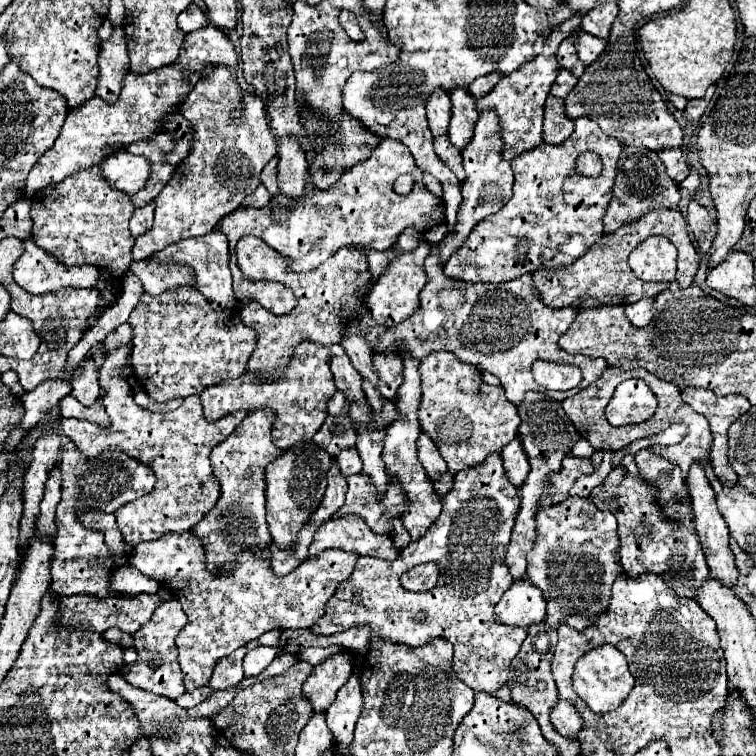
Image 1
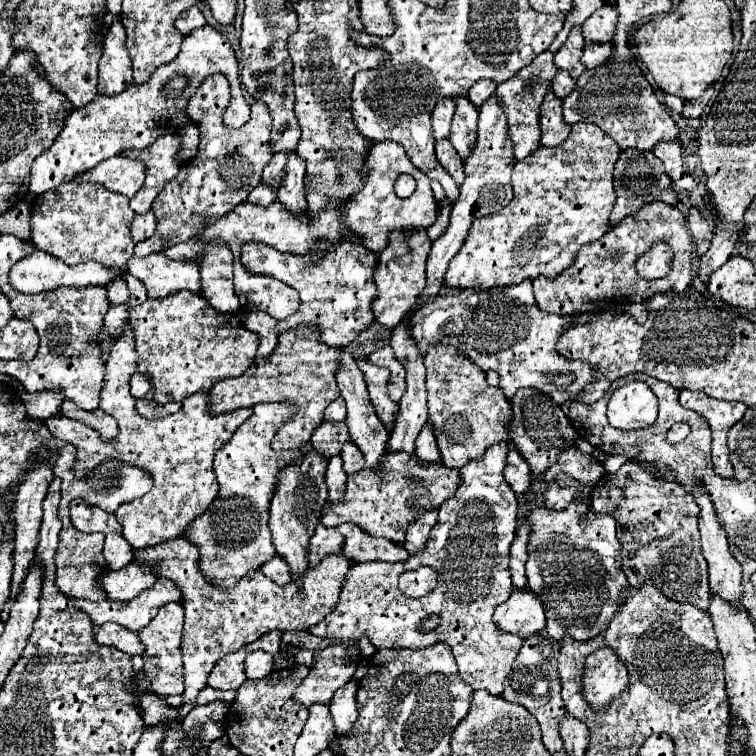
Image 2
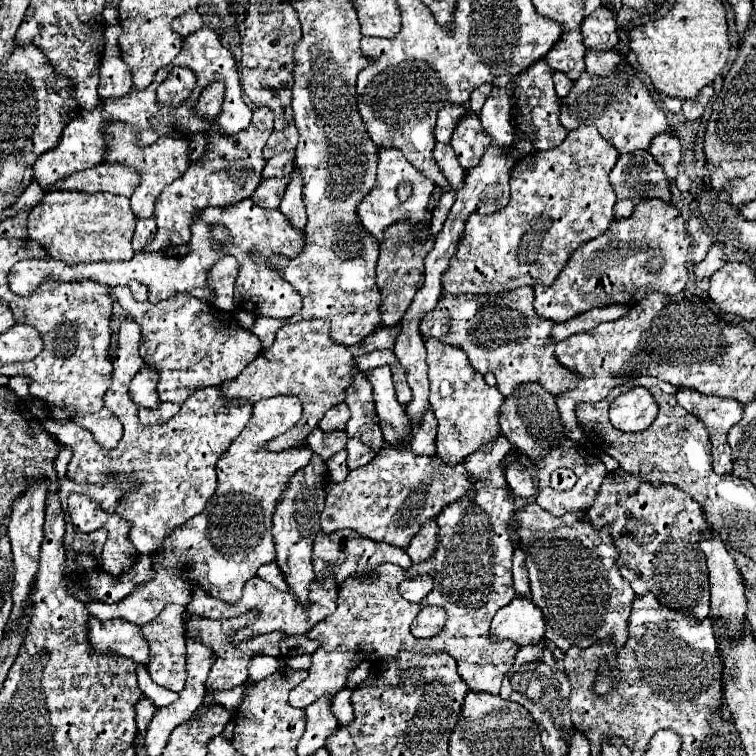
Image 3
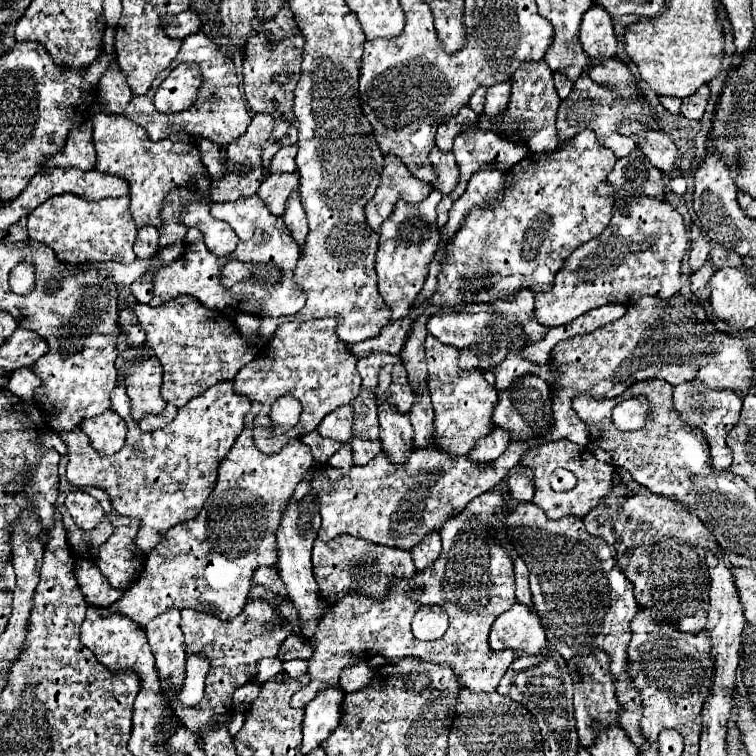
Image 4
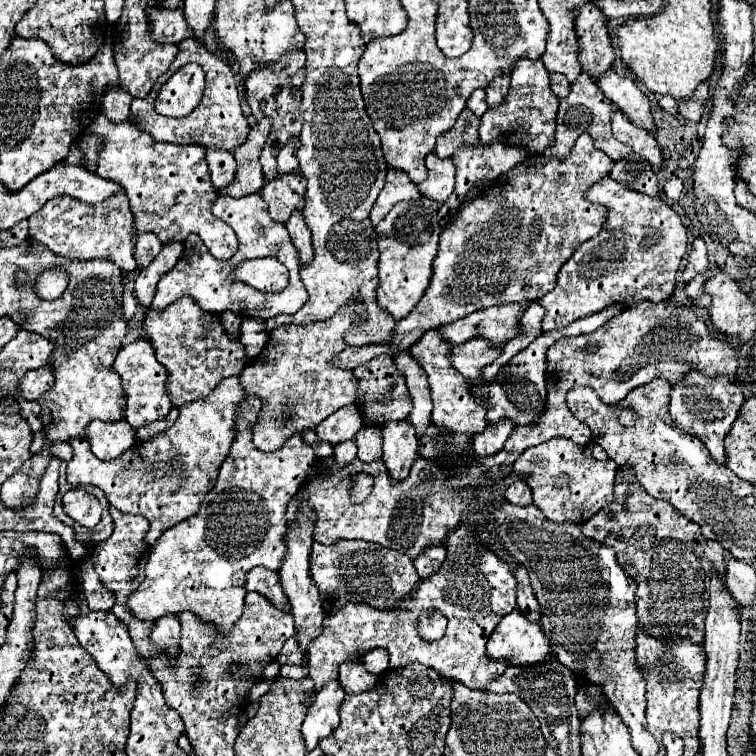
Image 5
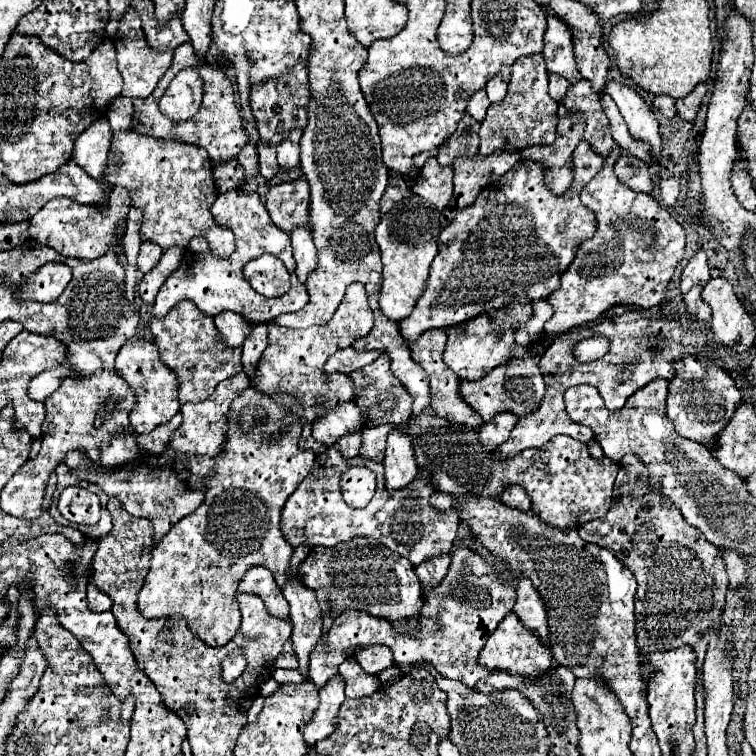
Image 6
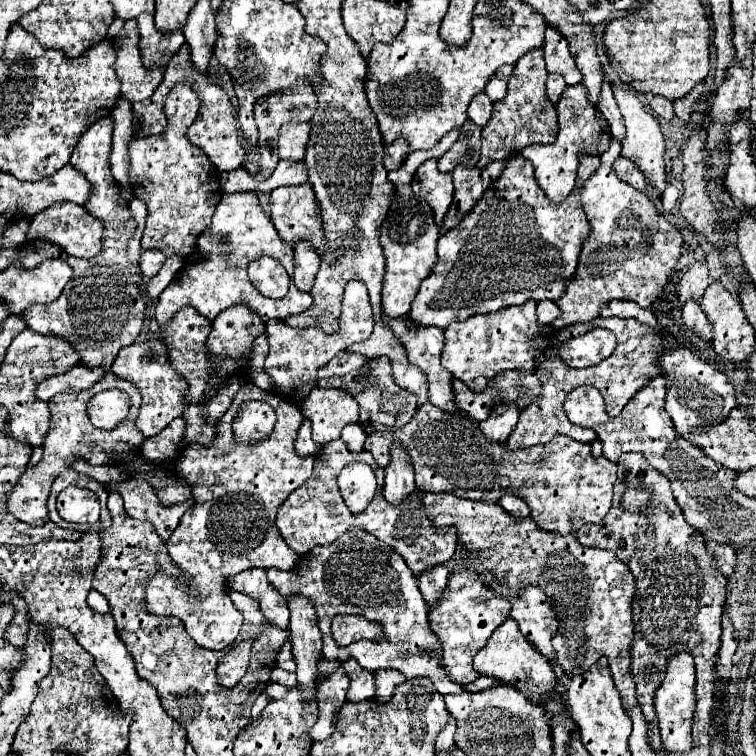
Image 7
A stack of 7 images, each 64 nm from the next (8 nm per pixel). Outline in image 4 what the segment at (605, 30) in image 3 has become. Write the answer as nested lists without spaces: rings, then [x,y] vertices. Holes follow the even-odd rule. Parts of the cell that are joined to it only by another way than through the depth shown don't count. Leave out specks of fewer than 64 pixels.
[[[594,4],[580,24],[580,44],[590,58],[608,58],[616,54],[616,34],[610,14]]]

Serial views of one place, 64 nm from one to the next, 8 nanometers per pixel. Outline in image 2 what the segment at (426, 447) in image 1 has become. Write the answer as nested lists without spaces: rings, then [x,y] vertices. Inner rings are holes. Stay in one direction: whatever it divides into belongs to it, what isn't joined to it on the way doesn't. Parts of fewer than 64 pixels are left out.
[[[424,424],[420,436],[416,438],[416,458],[422,460],[424,464],[442,464],[442,458],[440,458],[438,446],[436,446],[436,438],[434,438],[430,424]]]

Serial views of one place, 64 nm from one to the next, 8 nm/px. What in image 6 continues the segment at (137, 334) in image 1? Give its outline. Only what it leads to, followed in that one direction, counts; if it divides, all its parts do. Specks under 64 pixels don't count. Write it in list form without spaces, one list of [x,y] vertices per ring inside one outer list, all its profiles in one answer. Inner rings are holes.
[[[188,300],[176,304],[164,318],[154,316],[148,328],[154,336],[154,344],[160,350],[160,360],[176,374],[180,404],[206,400],[222,380],[242,372],[242,348],[226,346],[224,340],[220,340],[220,332],[216,330],[214,318],[202,314],[196,304]]]

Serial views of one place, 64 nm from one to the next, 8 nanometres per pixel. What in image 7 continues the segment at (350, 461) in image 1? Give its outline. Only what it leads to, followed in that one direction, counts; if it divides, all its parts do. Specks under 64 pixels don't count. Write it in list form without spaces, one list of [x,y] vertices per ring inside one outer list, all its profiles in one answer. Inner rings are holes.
[[[426,402],[418,408],[414,418],[402,428],[384,428],[382,432],[372,432],[366,438],[364,450],[370,452],[380,468],[388,464],[388,448],[392,440],[400,440],[404,448],[410,452],[410,460],[416,470],[416,486],[424,492],[448,492],[458,498],[482,500],[482,502],[498,502],[504,492],[516,492],[530,506],[530,516],[538,522],[540,528],[560,534],[574,534],[584,524],[598,524],[610,510],[612,504],[612,488],[616,482],[616,464],[608,458],[594,458],[590,452],[590,444],[576,442],[570,436],[556,436],[552,442],[544,446],[506,450],[504,444],[496,444],[484,440],[478,424],[474,420],[460,420],[460,416],[448,416],[448,412],[440,412],[440,408]]]

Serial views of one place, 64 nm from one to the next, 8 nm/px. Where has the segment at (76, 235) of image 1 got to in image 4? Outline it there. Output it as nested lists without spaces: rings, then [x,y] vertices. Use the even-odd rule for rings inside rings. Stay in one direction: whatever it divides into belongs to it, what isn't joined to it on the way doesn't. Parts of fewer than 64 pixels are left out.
[[[56,194],[28,214],[28,236],[56,252],[60,262],[78,266],[84,262],[116,260],[128,264],[136,260],[132,244],[136,240],[136,224],[132,220],[128,196],[86,200],[74,194]]]

